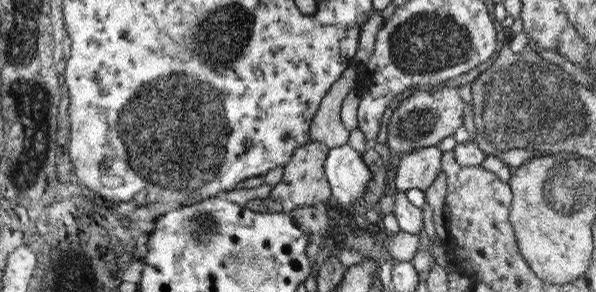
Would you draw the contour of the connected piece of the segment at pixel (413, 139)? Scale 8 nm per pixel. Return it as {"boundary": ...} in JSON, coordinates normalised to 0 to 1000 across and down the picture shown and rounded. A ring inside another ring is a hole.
{"boundary":[[[743,298],[730,305],[730,318],[696,318],[683,332],[656,394],[649,428],[649,503],[656,531],[683,531],[703,503],[737,497],[747,469],[760,469],[770,435],[777,435],[777,380],[787,353],[780,353],[767,325],[770,298]]]}

